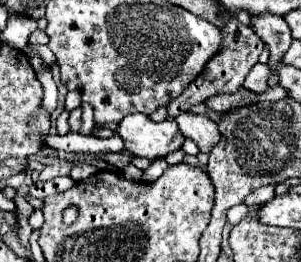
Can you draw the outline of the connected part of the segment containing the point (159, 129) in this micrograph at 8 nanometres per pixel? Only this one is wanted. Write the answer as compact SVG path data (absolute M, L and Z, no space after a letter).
M133 113L123 117L115 131L123 141L125 149L139 157L165 157L183 143L183 135L175 121L151 121L145 113Z

